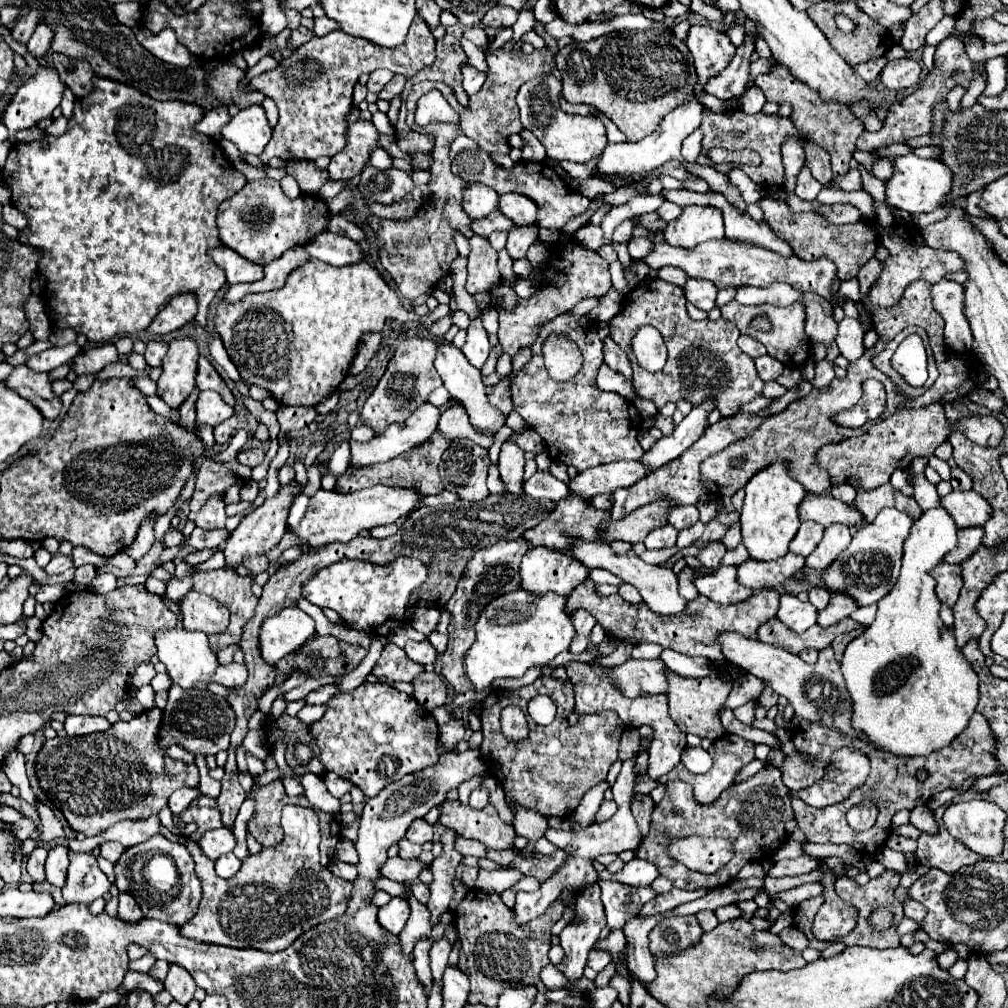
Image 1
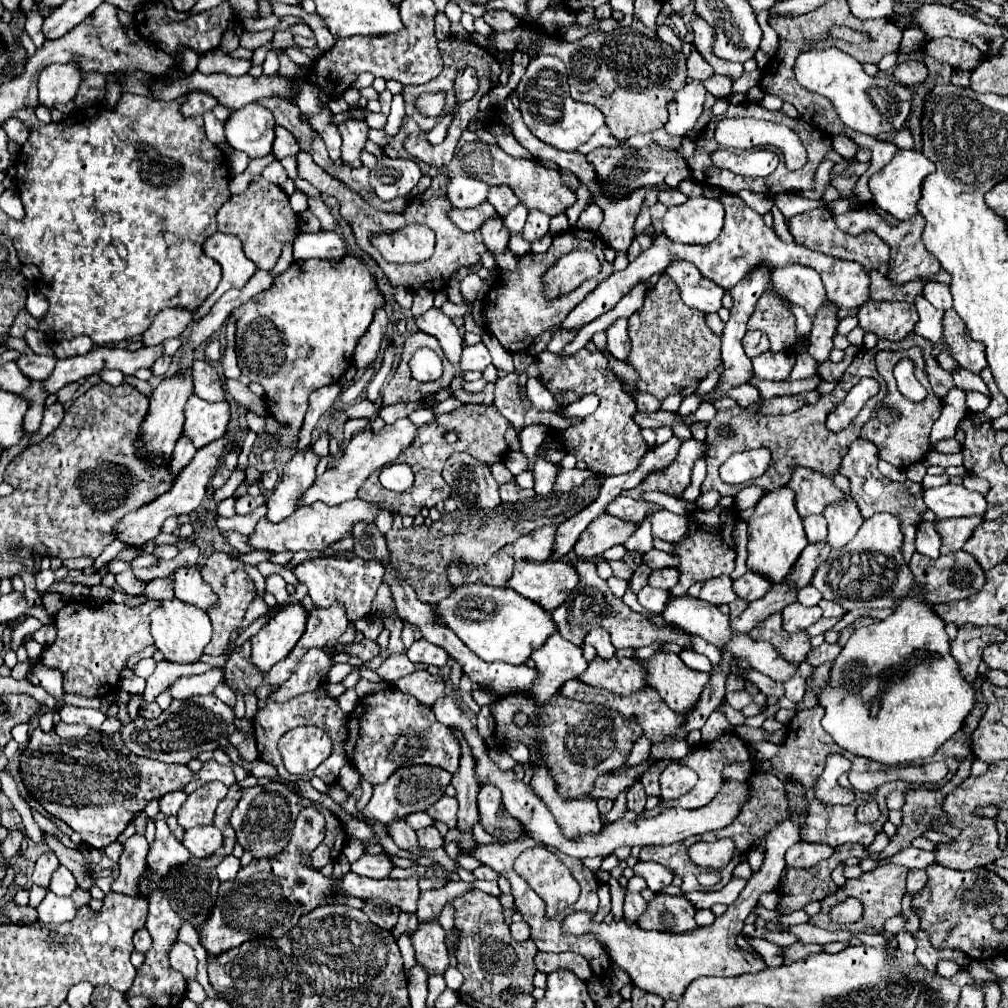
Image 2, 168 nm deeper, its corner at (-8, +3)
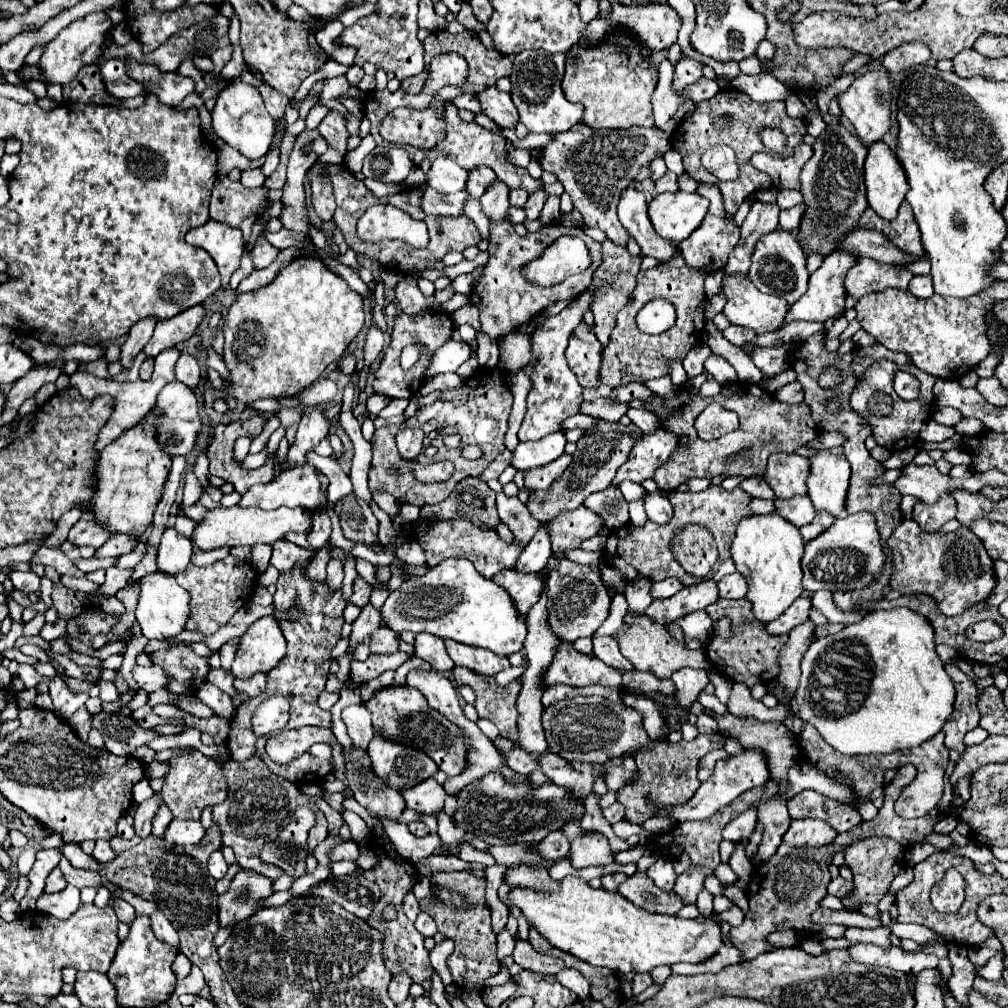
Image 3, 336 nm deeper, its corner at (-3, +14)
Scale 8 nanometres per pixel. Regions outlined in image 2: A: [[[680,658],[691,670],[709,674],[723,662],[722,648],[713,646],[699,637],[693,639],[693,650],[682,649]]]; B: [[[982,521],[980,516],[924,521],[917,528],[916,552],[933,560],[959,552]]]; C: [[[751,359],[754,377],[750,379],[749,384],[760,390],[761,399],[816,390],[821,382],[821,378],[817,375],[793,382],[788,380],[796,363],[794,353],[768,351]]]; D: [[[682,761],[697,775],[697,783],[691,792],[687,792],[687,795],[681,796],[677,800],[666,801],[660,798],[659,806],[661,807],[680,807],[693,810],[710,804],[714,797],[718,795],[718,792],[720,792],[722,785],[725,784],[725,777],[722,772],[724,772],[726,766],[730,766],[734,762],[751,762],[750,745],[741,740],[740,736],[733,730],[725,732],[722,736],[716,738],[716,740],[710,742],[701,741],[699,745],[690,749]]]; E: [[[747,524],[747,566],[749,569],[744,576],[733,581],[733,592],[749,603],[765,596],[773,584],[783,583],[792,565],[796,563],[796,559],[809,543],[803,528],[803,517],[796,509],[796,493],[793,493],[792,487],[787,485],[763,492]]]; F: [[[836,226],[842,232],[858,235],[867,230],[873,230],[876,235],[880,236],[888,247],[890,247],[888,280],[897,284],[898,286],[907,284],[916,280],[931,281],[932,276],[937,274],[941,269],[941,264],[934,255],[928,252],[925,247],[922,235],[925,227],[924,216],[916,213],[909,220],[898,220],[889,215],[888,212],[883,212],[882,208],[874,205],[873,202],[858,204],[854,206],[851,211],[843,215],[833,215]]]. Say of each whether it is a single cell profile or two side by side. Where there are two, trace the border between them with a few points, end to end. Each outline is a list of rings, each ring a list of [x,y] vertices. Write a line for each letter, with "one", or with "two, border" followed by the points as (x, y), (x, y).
A: two, border (693, 650), (704, 655), (713, 667)
B: two, border (938, 520), (936, 526), (937, 531), (941, 535), (941, 545), (939, 547), (941, 554)
C: two, border (754, 376), (769, 380), (787, 379)
D: one
E: two, border (749, 569), (768, 578), (773, 583)
F: one

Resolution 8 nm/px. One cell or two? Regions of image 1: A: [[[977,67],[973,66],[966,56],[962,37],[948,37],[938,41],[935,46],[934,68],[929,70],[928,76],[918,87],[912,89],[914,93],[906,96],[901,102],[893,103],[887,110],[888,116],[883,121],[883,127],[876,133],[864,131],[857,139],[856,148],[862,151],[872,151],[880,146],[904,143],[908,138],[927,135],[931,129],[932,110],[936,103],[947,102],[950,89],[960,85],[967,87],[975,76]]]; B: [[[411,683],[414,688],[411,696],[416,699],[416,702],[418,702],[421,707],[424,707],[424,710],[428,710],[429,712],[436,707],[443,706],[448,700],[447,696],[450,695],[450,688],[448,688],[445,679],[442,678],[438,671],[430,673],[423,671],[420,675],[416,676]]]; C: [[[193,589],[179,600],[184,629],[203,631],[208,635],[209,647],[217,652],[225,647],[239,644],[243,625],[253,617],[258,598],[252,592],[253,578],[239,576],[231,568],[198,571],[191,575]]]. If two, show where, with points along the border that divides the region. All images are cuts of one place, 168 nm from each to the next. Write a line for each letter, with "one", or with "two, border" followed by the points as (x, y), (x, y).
A: one
B: one
C: two, border (193, 588), (212, 596), (228, 611), (226, 628), (219, 633), (208, 635)

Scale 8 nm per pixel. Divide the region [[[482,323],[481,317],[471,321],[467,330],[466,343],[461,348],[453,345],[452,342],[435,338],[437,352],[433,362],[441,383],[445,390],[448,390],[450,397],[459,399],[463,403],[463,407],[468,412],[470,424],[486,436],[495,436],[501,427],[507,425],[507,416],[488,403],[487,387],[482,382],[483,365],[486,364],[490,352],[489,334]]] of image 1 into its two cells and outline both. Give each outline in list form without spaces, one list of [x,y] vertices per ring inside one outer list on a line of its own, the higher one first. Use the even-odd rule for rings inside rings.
[[[481,317],[471,321],[467,330],[466,343],[461,347],[465,359],[468,359],[469,363],[476,367],[476,370],[481,371],[483,370],[483,365],[486,364],[490,352],[489,334],[484,329],[482,323]]]
[[[435,338],[435,340],[437,352],[435,360],[433,360],[434,368],[436,368],[443,387],[445,390],[448,390],[451,398],[459,399],[463,403],[463,407],[465,407],[466,412],[468,412],[470,424],[472,424],[477,431],[484,433],[486,436],[495,436],[501,427],[507,425],[507,416],[504,416],[495,406],[488,403],[488,392],[487,387],[485,387],[484,382],[482,382],[482,371],[476,370],[476,367],[473,367],[468,359],[465,359],[461,348],[453,345],[452,342],[438,338]]]

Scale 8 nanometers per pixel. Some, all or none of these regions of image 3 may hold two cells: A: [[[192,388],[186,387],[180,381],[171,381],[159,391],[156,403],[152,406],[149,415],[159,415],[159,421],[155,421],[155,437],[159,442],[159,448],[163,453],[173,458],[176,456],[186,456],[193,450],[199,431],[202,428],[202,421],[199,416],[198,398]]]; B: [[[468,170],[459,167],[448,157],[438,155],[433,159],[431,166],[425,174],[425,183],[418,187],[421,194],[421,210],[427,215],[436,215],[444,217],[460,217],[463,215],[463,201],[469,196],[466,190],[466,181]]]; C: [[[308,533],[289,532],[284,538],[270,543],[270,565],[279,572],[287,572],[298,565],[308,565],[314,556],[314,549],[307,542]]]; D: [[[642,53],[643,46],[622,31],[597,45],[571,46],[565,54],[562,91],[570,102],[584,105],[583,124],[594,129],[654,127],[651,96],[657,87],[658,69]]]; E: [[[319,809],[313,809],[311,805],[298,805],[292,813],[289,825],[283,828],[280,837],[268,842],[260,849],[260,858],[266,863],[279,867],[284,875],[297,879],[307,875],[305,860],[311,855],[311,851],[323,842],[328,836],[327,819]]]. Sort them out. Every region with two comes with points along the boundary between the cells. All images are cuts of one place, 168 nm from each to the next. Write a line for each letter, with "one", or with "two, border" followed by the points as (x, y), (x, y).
A: one
B: two, border (424, 183), (444, 193), (465, 190)
C: two, border (283, 538), (302, 548), (309, 548), (313, 552)
D: one
E: two, border (315, 809), (315, 824), (308, 831), (306, 838), (306, 843), (309, 847)

